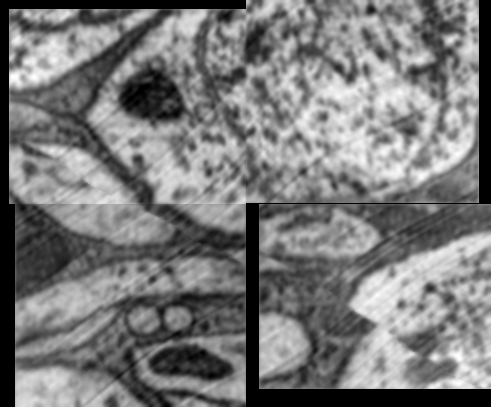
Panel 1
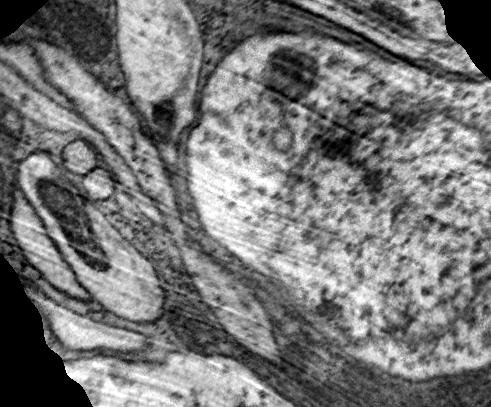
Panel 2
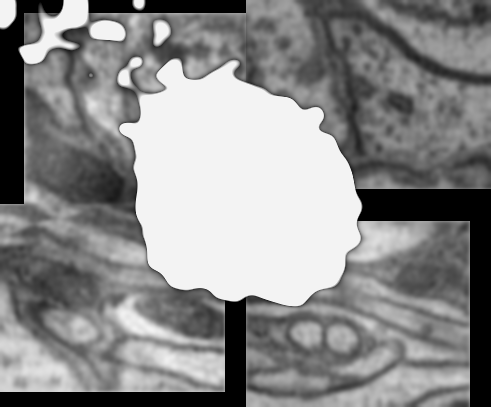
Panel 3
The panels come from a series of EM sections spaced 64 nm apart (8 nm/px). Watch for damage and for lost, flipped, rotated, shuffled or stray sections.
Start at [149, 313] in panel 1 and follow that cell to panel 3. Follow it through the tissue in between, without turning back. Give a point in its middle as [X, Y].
[341, 339]

